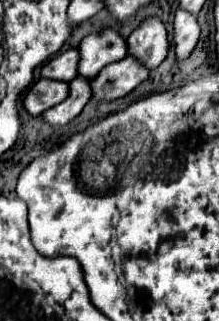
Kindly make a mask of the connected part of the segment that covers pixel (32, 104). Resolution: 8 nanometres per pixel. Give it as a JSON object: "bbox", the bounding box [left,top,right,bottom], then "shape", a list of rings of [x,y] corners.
{"bbox":[25,79,69,117],"shape":[[[39,79],[29,87],[29,93],[25,95],[25,109],[37,117],[45,113],[47,109],[59,105],[69,97],[69,83],[63,81],[53,81],[53,79]]]}

